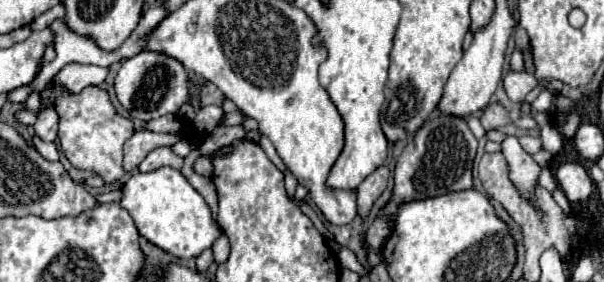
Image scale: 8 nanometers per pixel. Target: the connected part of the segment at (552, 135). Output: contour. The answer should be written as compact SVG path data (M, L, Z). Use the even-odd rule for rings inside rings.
M538 114L534 119L539 124L542 147L553 156L558 155L563 150L563 138L558 127L550 123L546 114Z

